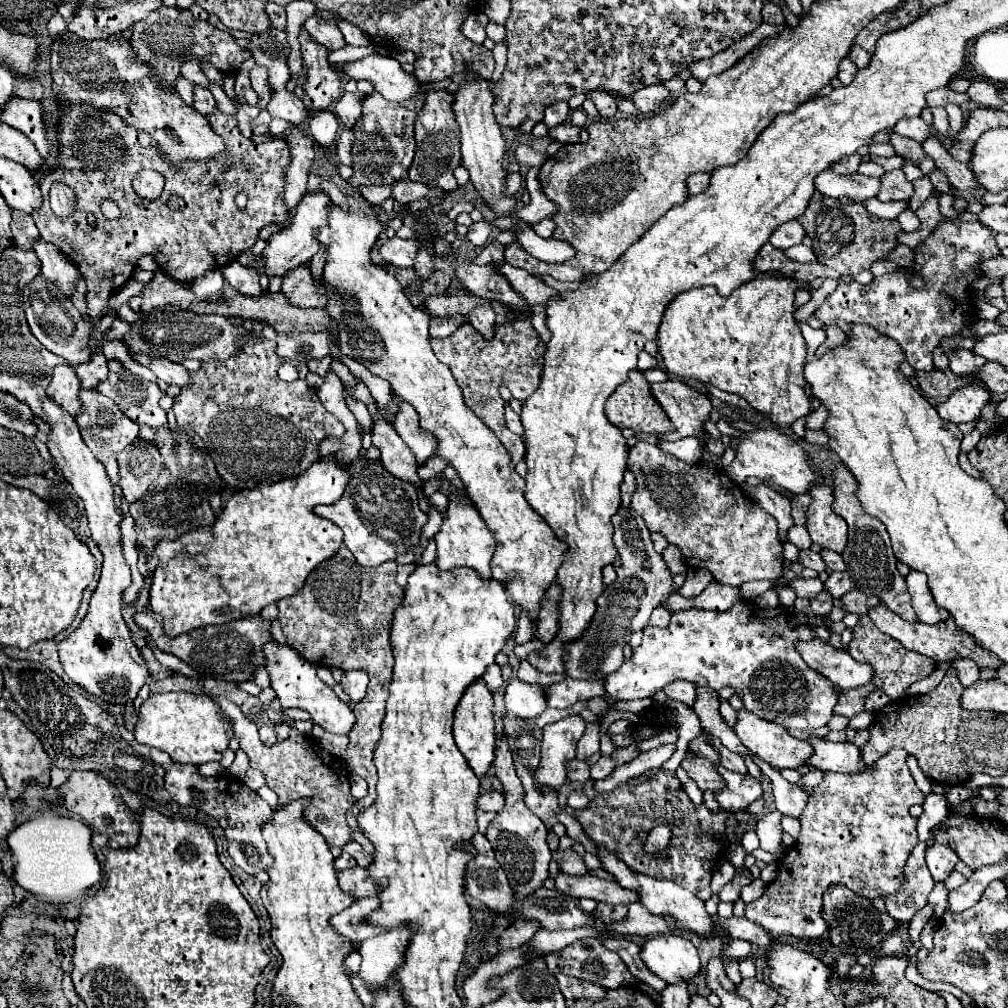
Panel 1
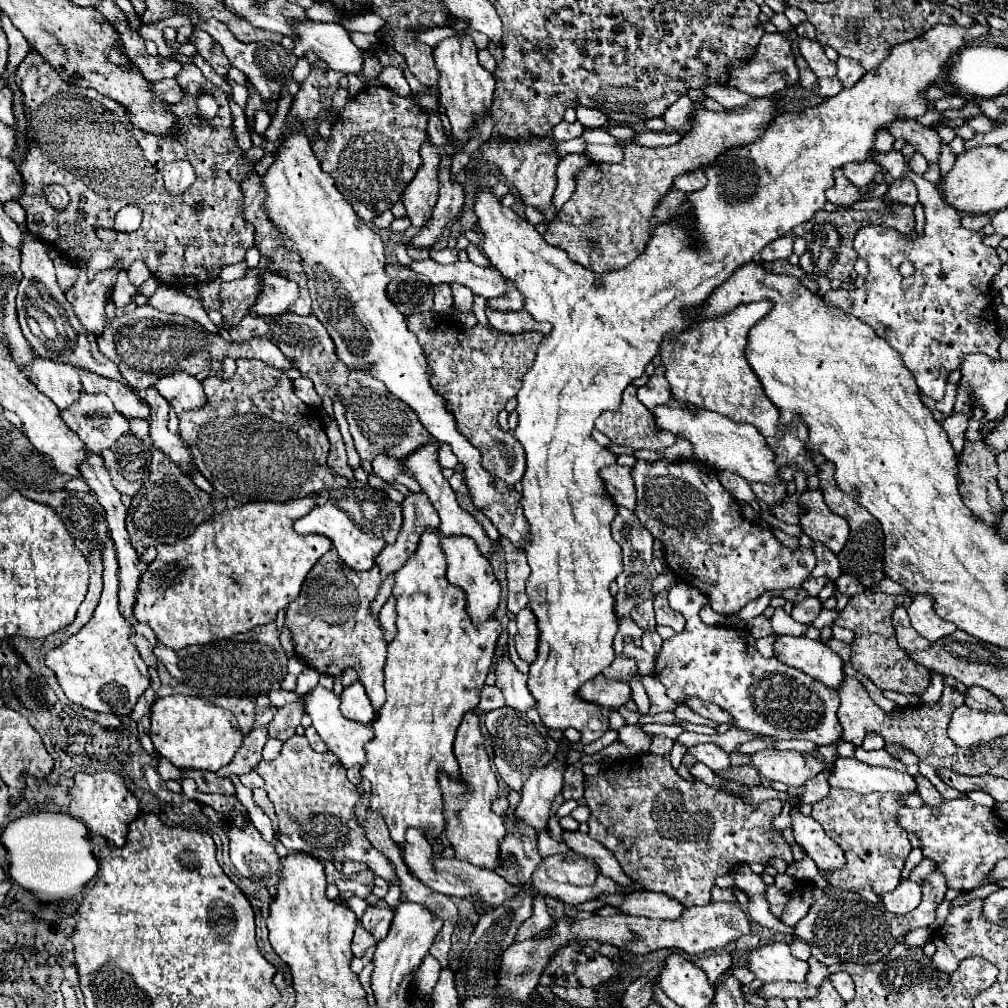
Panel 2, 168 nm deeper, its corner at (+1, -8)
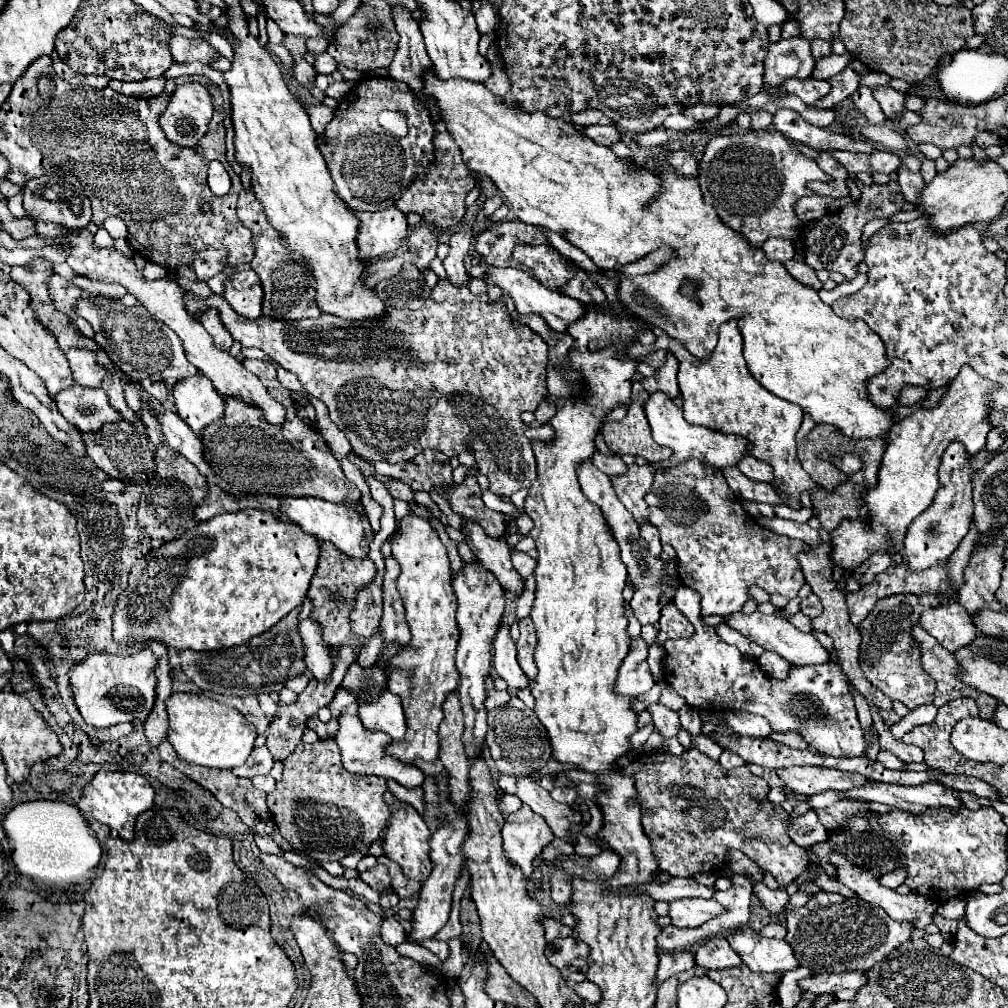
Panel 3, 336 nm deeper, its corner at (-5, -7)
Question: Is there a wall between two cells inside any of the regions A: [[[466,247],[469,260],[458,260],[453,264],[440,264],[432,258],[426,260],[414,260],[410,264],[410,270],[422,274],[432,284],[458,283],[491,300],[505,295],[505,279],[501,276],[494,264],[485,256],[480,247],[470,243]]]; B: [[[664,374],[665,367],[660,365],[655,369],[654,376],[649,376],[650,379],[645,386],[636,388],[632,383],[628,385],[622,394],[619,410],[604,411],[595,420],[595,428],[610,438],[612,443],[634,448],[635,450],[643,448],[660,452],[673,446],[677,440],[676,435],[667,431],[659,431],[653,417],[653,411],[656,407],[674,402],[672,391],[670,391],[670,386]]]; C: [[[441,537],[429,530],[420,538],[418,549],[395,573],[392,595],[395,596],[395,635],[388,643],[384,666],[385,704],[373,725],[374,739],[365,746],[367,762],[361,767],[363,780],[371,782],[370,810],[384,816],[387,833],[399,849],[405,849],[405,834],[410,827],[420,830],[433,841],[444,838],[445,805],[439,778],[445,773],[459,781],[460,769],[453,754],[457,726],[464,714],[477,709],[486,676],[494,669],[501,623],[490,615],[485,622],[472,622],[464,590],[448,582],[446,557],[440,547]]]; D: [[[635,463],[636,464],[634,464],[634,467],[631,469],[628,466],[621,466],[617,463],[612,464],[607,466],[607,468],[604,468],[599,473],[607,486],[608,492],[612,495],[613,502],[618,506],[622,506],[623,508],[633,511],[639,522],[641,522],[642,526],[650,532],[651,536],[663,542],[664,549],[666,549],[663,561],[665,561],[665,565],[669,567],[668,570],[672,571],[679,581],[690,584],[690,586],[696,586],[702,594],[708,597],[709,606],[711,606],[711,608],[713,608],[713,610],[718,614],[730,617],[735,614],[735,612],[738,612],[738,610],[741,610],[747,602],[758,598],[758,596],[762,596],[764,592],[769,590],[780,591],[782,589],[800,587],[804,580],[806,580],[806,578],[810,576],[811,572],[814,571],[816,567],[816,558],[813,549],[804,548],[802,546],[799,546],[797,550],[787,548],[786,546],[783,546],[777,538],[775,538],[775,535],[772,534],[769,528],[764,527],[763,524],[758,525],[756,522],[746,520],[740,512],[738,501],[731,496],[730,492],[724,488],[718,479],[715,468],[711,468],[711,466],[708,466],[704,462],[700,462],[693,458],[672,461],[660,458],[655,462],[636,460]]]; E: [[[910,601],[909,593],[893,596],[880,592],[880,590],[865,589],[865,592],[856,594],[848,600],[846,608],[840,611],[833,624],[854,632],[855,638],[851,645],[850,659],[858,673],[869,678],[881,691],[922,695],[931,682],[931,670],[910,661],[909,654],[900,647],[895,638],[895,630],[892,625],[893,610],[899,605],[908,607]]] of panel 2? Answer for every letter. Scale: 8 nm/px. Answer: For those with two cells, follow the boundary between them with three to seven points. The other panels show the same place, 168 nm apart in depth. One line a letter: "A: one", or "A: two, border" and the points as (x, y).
A: two, border (469, 260), (477, 265), (495, 269)
B: two, border (637, 388), (637, 399), (652, 413)
C: one
D: two, border (631, 469), (630, 475), (633, 479), (636, 493), (633, 511)
E: one

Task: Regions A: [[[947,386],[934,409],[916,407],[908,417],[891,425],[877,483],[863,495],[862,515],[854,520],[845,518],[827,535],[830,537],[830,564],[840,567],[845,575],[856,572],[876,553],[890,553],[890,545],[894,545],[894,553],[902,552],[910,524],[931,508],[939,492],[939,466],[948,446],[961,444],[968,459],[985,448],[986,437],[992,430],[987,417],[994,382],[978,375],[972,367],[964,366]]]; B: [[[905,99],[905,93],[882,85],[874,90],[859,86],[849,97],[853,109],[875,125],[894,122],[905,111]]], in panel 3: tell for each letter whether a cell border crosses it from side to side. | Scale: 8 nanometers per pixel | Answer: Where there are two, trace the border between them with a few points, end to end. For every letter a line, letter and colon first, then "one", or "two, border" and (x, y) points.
A: one
B: two, border (873, 90), (873, 97), (888, 120)

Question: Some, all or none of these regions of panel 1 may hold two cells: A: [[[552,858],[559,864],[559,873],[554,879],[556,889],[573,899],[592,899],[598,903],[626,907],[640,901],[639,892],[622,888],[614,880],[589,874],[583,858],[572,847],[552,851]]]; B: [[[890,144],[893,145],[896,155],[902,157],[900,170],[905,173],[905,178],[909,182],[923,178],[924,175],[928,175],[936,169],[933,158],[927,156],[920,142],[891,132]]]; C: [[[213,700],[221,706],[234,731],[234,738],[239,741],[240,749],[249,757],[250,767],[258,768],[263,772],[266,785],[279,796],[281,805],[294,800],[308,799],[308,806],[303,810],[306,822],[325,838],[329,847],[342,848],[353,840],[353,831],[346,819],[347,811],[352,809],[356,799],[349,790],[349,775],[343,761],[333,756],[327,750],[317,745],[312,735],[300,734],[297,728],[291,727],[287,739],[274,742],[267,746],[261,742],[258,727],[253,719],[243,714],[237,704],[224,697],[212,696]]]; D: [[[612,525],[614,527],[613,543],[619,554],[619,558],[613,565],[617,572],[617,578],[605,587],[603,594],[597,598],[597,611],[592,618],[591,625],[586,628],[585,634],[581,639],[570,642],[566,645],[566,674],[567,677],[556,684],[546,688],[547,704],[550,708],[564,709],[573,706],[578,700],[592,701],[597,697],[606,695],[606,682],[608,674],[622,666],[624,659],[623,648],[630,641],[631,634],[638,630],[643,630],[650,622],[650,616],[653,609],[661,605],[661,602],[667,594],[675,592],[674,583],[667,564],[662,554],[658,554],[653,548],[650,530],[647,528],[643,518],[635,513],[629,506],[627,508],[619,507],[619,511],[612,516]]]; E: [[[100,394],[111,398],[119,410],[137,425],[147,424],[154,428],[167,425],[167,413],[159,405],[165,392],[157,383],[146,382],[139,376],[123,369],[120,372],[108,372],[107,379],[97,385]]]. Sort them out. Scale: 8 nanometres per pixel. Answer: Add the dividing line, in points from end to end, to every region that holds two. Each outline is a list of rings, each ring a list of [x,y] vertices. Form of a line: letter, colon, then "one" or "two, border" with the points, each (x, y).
A: two, border (559, 871), (569, 874), (587, 873)
B: two, border (902, 157), (907, 157), (924, 174)
C: one
D: two, border (567, 677), (586, 679), (604, 680)
E: one

